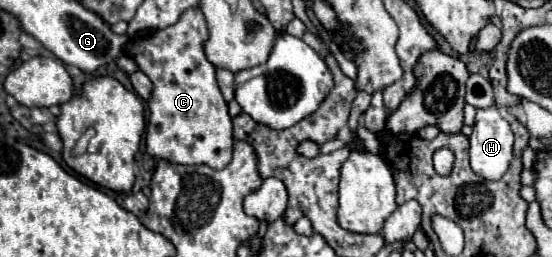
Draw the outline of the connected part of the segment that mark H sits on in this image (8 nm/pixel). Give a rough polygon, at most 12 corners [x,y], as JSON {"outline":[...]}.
{"outline":[[498,107],[478,109],[470,165],[500,179],[514,157],[514,133]]}

